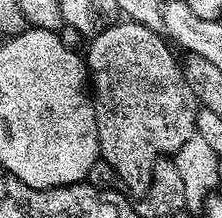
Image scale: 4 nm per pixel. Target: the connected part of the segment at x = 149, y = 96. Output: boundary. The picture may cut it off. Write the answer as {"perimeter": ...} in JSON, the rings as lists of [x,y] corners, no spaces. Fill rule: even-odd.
{"perimeter":[[[121,19],[118,25],[109,25],[102,33],[101,31],[102,29],[92,34],[91,40],[93,40],[93,42],[89,45],[89,53],[87,52],[87,68],[91,78],[91,96],[93,98],[93,106],[95,107],[95,123],[99,131],[99,147],[101,148],[100,160],[106,161],[110,170],[115,174],[115,177],[117,173],[118,179],[126,185],[124,188],[128,190],[134,198],[139,199],[149,190],[149,184],[153,178],[153,168],[157,160],[161,157],[173,157],[179,151],[179,147],[183,147],[183,143],[187,143],[187,139],[191,139],[196,134],[199,102],[197,96],[193,93],[193,88],[185,81],[183,65],[179,57],[177,61],[176,55],[178,56],[178,54],[174,52],[170,42],[166,40],[158,30],[148,29],[128,19]]]}

